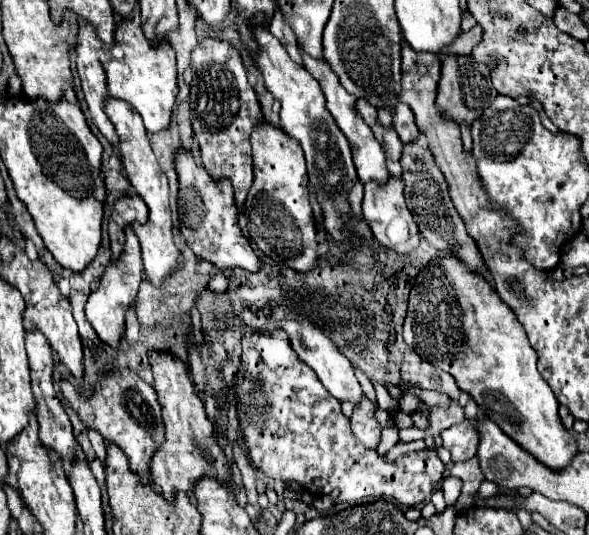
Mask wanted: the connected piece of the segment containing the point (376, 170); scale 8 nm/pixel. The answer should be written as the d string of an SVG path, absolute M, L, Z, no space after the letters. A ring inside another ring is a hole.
M302 52L302 58L304 58L304 68L320 82L320 88L326 96L326 108L330 110L330 114L334 116L338 128L342 130L342 134L348 138L350 146L352 146L352 156L354 156L354 166L356 166L356 172L358 172L358 178L362 184L368 184L368 182L376 182L376 184L386 184L386 180L390 178L390 172L386 168L386 156L384 156L384 150L380 146L380 142L374 138L372 130L364 124L362 116L356 112L356 98L352 94L348 94L342 84L338 82L338 76L332 72L330 66L326 66L322 60L314 60L312 56L308 56L306 52Z

